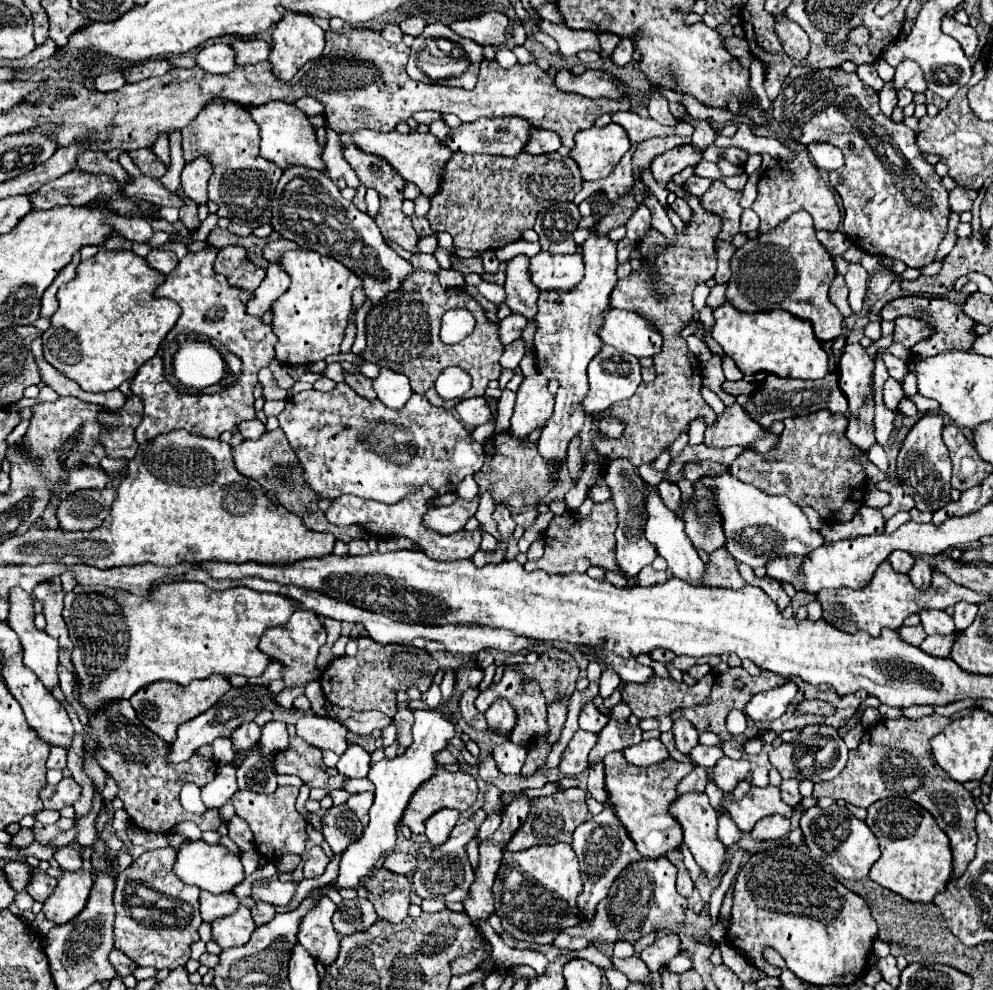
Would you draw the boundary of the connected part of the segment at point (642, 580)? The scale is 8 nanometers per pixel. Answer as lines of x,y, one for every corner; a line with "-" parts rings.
652,566
644,567
637,575
639,585
663,584
667,581
668,574
664,571
656,571

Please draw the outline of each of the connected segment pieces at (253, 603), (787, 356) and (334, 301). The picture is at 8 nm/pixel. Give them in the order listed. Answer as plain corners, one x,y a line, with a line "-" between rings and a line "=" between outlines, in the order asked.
173,581
153,587
147,597
135,597
105,585
77,585
65,595
61,615
65,617
69,637
75,645
71,663
79,681
79,703
87,711
101,709
101,705
111,703
113,699
129,699
139,689
163,679
189,685
193,679
207,679
213,673
223,677
259,677
271,663
271,659
257,647
263,631
285,623
293,611
295,601
247,587
213,591
201,583
=
723,303
713,311
715,327
713,337
723,351
735,361
743,375
773,373
791,379
821,379
829,373
829,355
813,335
809,321
797,319
787,311
769,313
739,313
731,303
=
307,249
281,253
279,265
291,277
291,285
271,307
271,327
279,339
275,359
283,365
311,365
327,355
339,353
351,311
351,291
361,287
361,279
333,257

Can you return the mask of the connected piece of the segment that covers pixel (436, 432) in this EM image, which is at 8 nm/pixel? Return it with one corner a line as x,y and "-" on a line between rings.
337,383
329,393
319,393
315,389
297,393
287,399
277,419
303,467
305,485
311,487
319,499
335,499
351,493
379,503
397,503
425,483
435,487
439,495
445,495
455,491
467,475
477,473
485,461
483,445
471,437
451,411
433,407
423,395
415,393
401,411
389,411
381,401
369,401
357,395
347,383

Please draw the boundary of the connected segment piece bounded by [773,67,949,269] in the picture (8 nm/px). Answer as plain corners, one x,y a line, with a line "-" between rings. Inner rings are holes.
791,69
783,81
781,93
773,101
773,119
779,123
783,133
797,143
809,145
811,141
829,141
843,151
845,167
831,171
829,183
843,199
843,229
851,243
875,257
899,259
913,269
921,269
933,261
937,247
947,233
947,191
941,185
941,177
935,173
935,167
915,145
915,133
903,123
887,119
879,109
877,93
871,91
855,73
845,73
841,69

